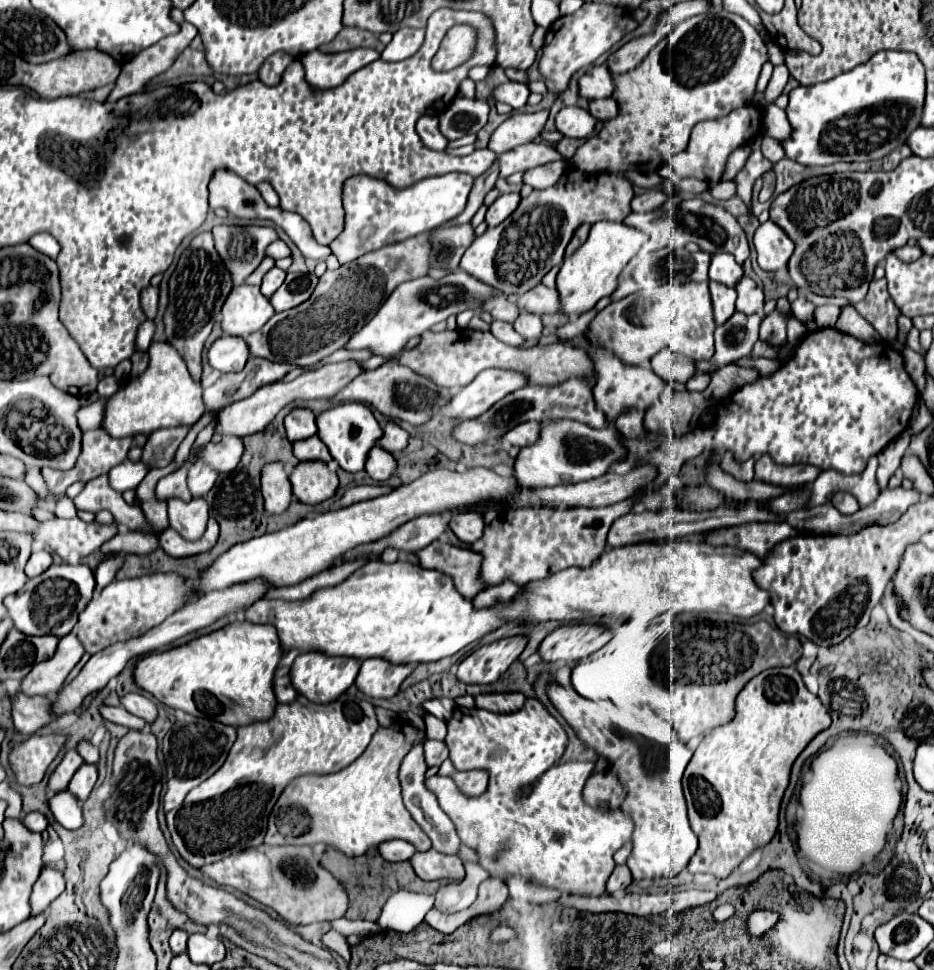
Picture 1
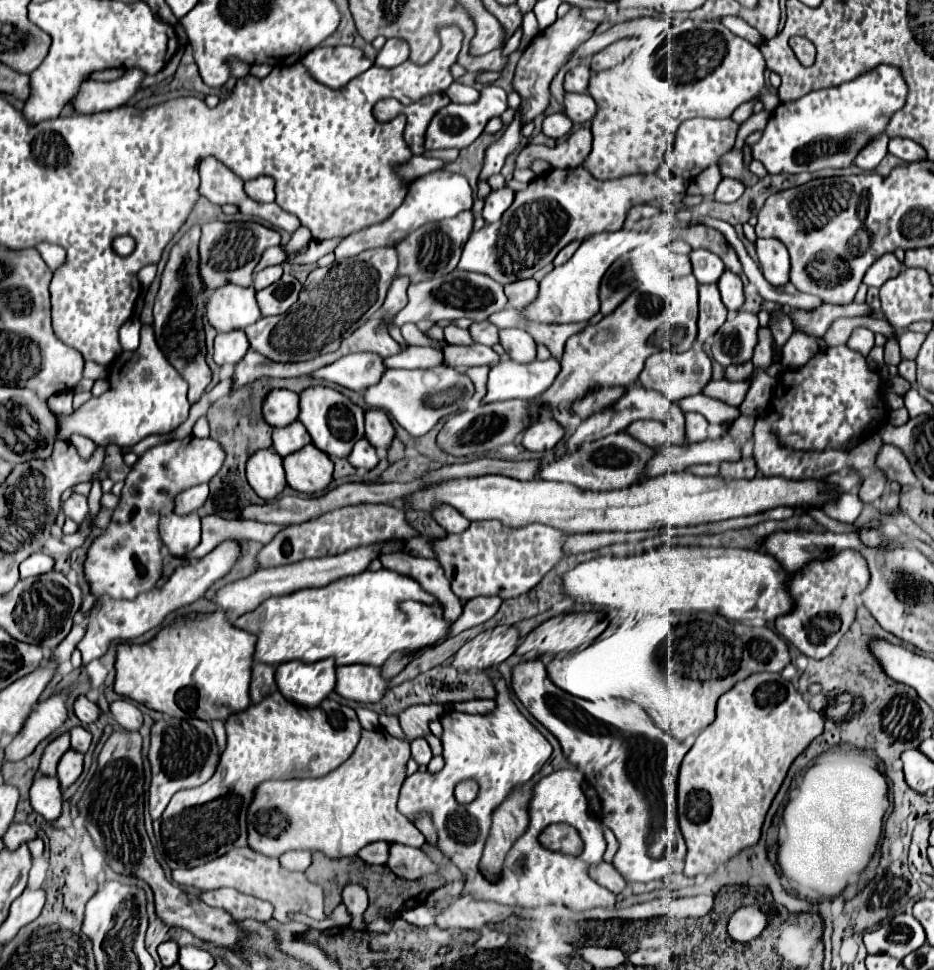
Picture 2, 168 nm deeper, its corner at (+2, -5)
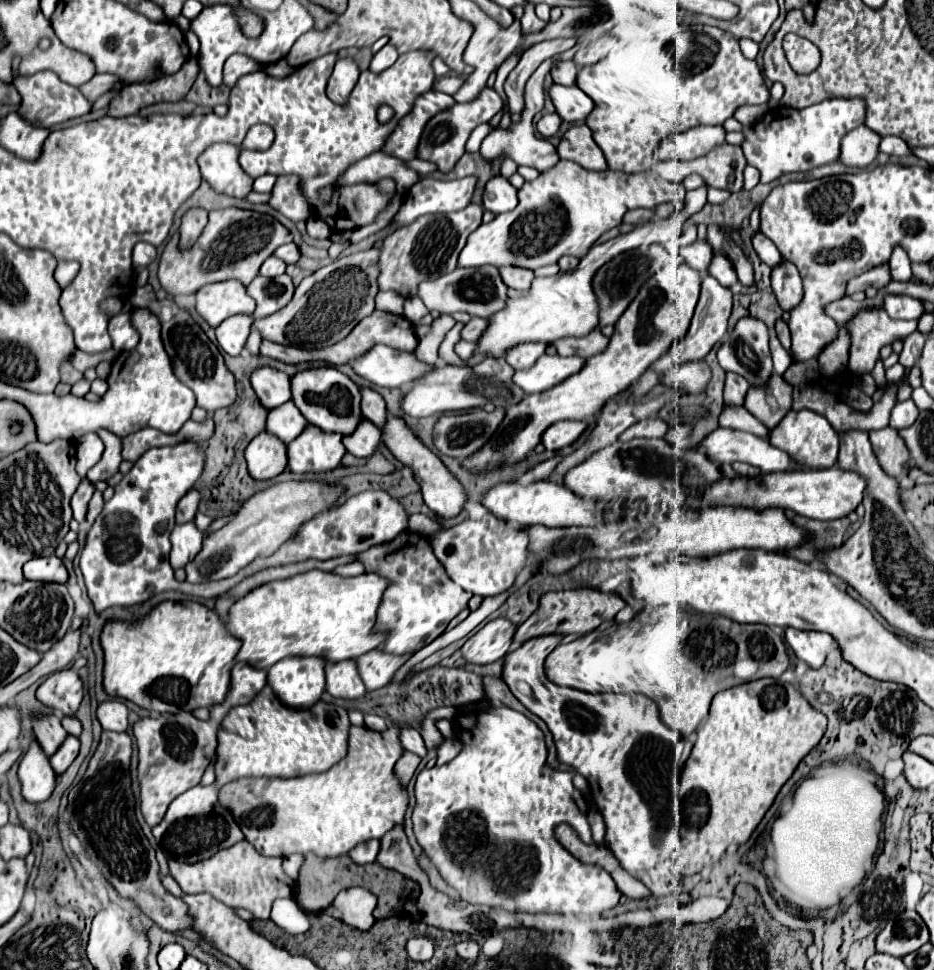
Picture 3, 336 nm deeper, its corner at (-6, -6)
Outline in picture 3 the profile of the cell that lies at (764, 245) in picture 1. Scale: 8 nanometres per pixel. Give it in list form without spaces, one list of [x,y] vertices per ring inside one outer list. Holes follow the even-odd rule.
[[[784,260],[780,266],[772,270],[772,290],[784,312],[792,312],[800,304],[804,292],[802,292],[802,280],[794,264]]]

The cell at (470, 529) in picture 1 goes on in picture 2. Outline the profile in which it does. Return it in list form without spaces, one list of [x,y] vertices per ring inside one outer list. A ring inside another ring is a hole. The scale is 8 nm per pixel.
[[[442,507],[442,511],[434,511],[432,517],[440,527],[446,529],[446,533],[464,533],[470,527],[470,521],[458,511],[450,511],[450,507]]]

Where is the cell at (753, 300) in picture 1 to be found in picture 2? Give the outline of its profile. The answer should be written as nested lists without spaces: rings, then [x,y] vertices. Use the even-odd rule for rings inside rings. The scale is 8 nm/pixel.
[[[724,271],[722,279],[718,281],[718,289],[722,293],[722,303],[726,305],[726,309],[732,313],[738,313],[746,301],[742,279],[730,271]]]

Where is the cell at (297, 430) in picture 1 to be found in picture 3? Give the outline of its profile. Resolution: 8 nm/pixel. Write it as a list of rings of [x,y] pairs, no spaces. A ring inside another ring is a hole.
[[[258,366],[250,374],[250,382],[266,410],[290,400],[290,378],[284,372],[278,372],[268,366]]]

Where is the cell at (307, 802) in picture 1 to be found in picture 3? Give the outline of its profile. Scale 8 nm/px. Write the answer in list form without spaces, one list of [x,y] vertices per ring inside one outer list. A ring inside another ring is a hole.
[[[392,724],[386,732],[374,732],[364,726],[350,728],[348,754],[330,770],[320,774],[308,774],[300,778],[240,778],[224,784],[218,790],[218,802],[230,810],[234,822],[244,832],[244,838],[264,856],[290,856],[312,852],[320,858],[332,858],[348,854],[360,842],[382,838],[394,824],[404,822],[408,808],[406,790],[394,776],[394,764],[402,756],[404,748],[398,740],[398,728],[406,724]]]

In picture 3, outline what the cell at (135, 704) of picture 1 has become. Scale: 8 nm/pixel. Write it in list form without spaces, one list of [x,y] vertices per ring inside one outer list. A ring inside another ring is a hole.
[[[118,700],[100,702],[96,708],[96,718],[98,718],[102,730],[126,732],[126,728],[128,728],[128,708]]]

